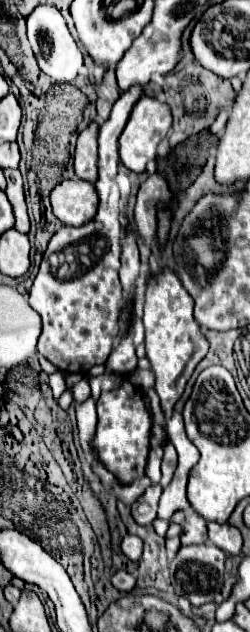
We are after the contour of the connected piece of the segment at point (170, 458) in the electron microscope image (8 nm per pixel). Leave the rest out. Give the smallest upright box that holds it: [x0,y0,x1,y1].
[160,442,176,488]

